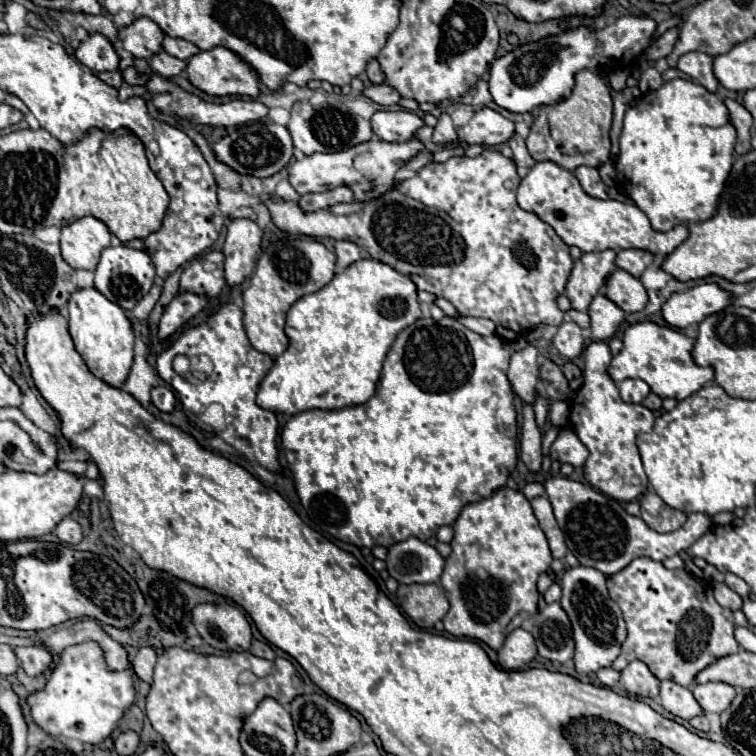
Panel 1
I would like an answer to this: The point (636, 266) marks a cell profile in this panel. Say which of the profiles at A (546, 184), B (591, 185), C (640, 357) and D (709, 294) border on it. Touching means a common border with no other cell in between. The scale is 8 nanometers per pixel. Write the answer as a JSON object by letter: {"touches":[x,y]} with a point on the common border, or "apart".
{"A":{"touches":[638,248]},"B":"apart","C":"apart","D":"apart"}

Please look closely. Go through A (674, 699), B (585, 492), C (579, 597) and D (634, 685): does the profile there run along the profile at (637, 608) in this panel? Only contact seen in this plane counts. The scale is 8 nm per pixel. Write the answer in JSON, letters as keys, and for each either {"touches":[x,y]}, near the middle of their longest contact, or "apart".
{"A":{"touches":[675,682]},"B":{"touches":[633,560]},"C":{"touches":[623,617]},"D":{"touches":[646,666]}}

